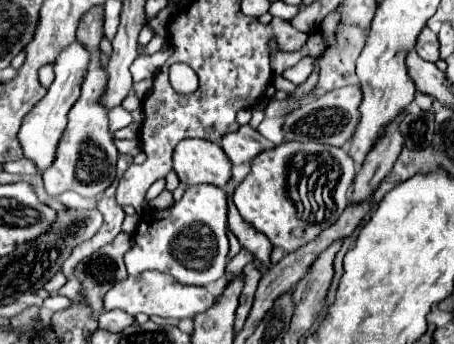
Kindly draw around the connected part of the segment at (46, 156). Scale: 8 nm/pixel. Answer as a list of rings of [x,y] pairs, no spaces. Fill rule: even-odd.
[[[79,42],[69,44],[55,60],[55,82],[49,86],[43,100],[23,118],[23,126],[19,130],[19,142],[23,146],[25,158],[33,160],[41,170],[47,170],[51,166],[51,162],[55,160],[57,142],[65,130],[67,112],[71,110],[71,106],[79,98],[81,82],[83,82],[85,72],[87,72],[87,64],[89,64],[89,52]]]

